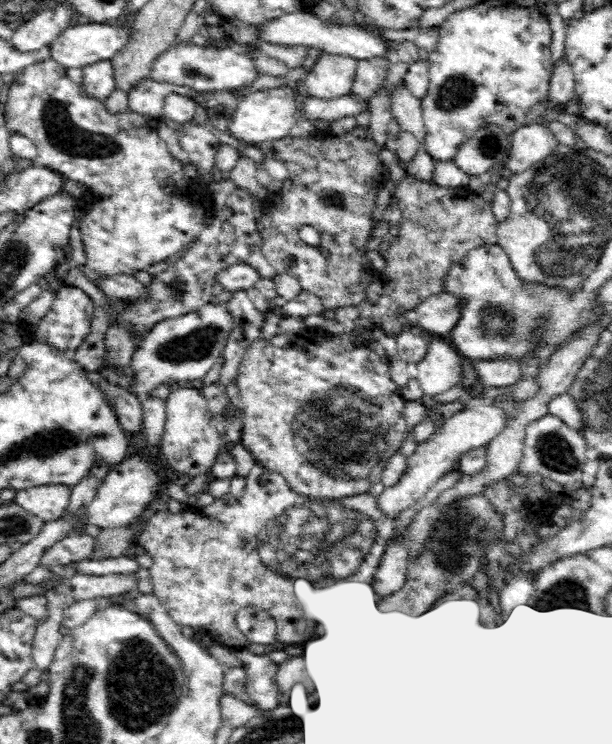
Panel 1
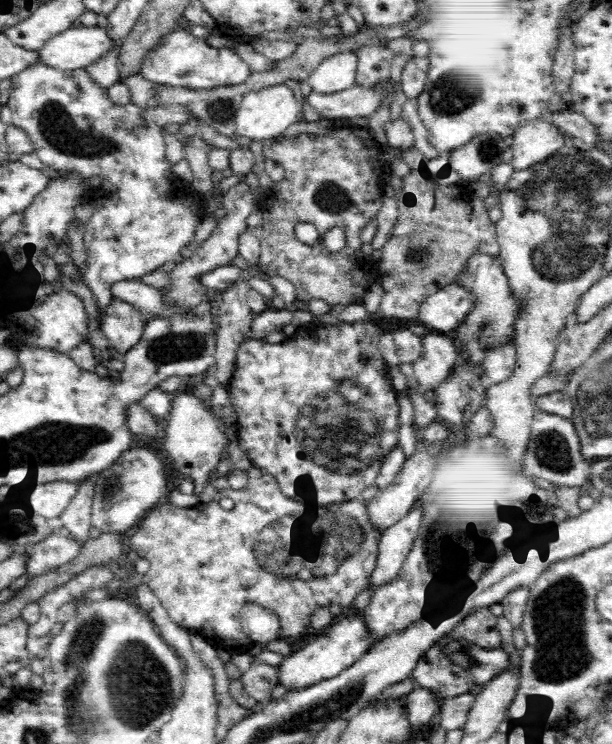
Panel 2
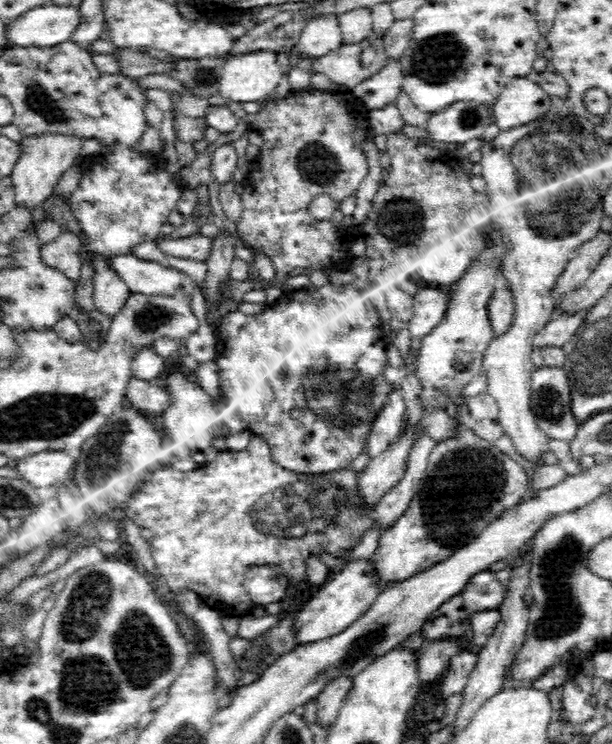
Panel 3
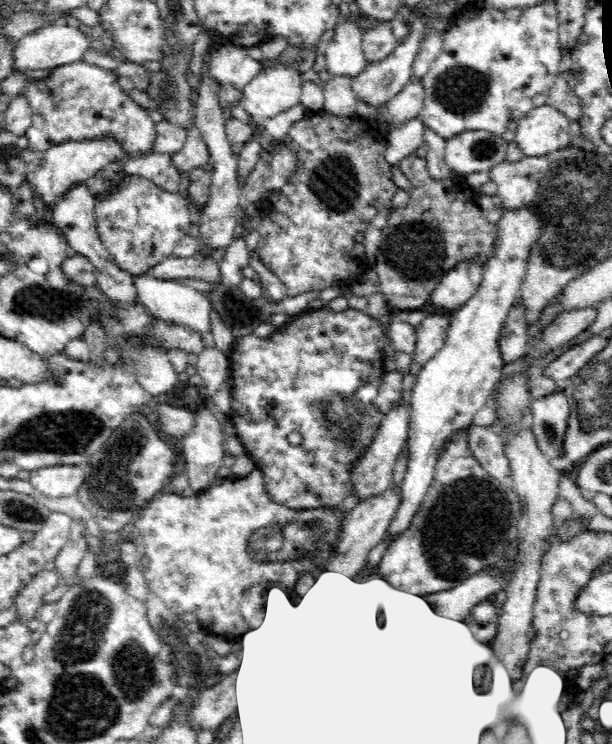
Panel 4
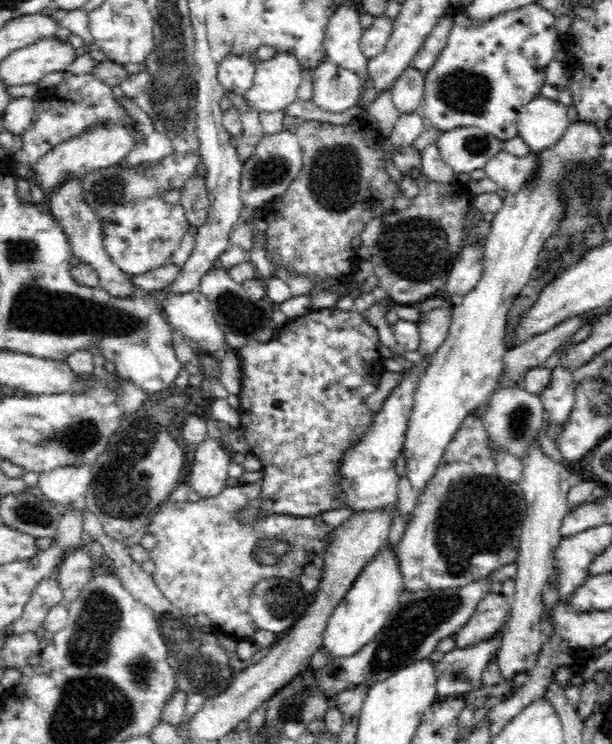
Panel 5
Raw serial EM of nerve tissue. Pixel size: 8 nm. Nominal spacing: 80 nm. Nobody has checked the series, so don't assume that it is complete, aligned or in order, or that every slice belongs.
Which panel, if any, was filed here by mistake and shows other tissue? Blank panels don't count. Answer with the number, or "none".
none

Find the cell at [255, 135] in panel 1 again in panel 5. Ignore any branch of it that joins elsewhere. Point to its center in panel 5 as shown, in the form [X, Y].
[277, 82]

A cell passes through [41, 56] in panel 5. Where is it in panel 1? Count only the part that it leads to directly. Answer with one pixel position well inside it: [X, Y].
[77, 47]

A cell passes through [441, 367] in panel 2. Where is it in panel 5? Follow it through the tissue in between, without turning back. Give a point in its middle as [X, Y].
[433, 325]

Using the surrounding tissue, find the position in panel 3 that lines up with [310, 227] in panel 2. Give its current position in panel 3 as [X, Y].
[296, 194]

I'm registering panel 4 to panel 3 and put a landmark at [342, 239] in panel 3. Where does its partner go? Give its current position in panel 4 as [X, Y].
[358, 264]

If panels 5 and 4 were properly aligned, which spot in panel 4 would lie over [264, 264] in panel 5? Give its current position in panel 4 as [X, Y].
[262, 262]

